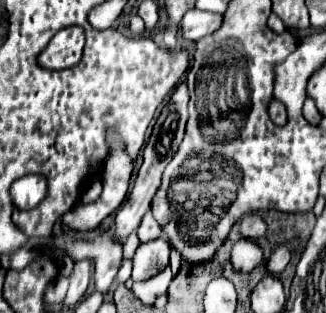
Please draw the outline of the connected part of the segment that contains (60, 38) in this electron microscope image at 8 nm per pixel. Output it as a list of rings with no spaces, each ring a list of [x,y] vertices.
[[[71,26],[59,30],[51,42],[45,46],[43,54],[37,56],[43,68],[69,68],[81,60],[81,50],[85,46],[85,32],[81,26]]]

